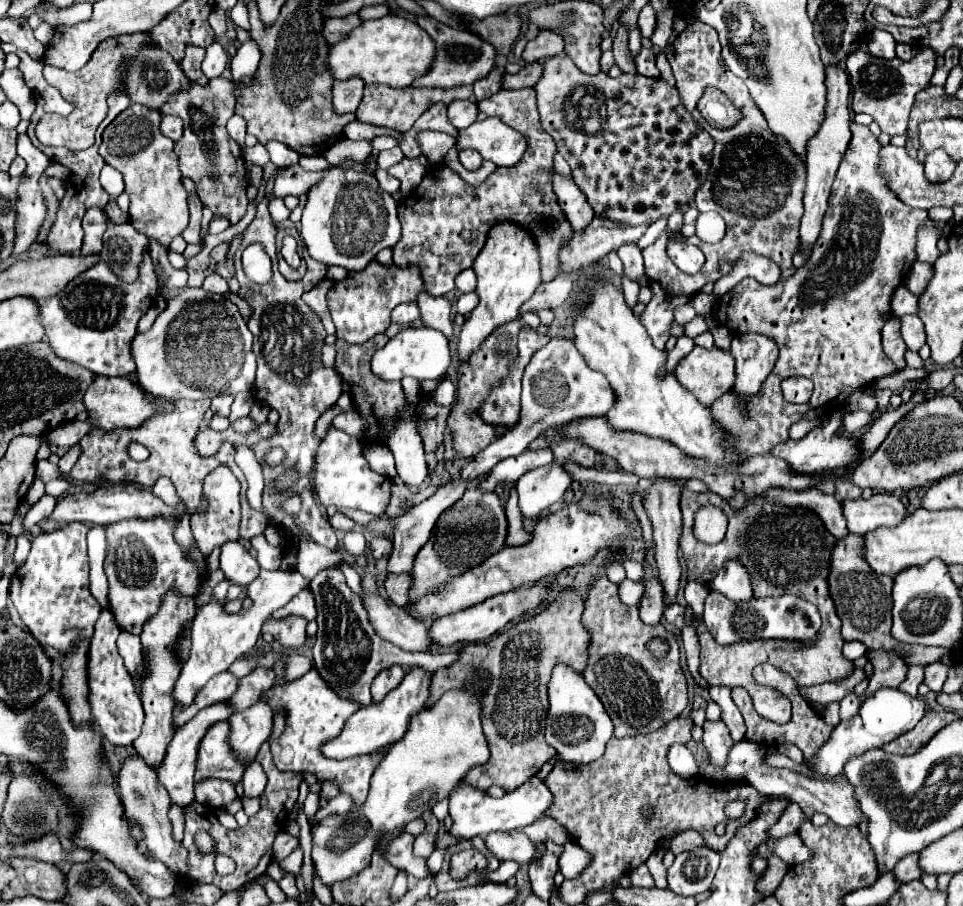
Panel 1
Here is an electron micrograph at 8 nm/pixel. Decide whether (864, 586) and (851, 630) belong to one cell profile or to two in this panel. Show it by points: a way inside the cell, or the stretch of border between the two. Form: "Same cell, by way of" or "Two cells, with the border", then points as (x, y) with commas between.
Same cell, by way of (847, 627)

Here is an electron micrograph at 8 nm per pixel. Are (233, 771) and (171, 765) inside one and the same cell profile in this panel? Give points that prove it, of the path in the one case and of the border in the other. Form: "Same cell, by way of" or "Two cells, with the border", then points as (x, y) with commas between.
Two cells, with the border (195, 781), (195, 765), (197, 765), (198, 761), (200, 742), (202, 742), (206, 732), (214, 724), (217, 724), (219, 721), (228, 721)

